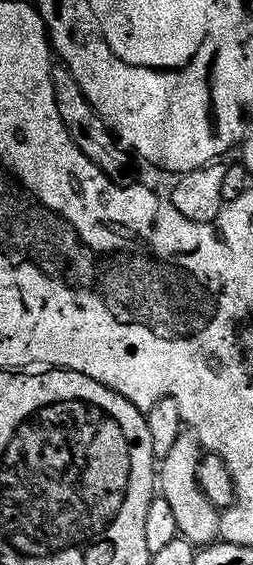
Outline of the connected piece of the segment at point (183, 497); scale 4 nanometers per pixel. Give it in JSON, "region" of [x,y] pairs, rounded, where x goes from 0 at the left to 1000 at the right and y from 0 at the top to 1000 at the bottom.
{"region":[[[719,770],[704,782],[664,800],[656,811],[632,816],[632,876],[680,896],[680,906],[696,910],[696,926],[704,942],[723,952],[735,952],[771,968],[826,968],[866,956],[866,936],[881,917],[870,913],[870,903],[838,892],[794,865],[783,835],[806,807],[806,796],[783,786],[783,775],[763,770]]]}

